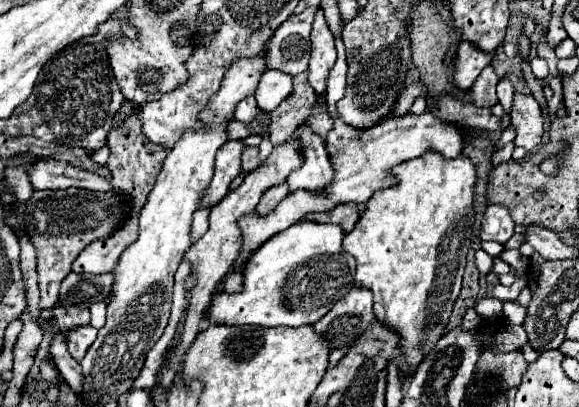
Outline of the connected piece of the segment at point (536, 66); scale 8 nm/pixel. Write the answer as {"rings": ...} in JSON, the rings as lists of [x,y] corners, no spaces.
{"rings":[[[534,56],[534,58],[532,58],[532,62],[530,62],[530,66],[532,66],[532,72],[534,72],[534,76],[536,76],[536,78],[540,78],[540,80],[548,78],[548,64],[546,64],[546,60],[544,60],[544,58]]]}

